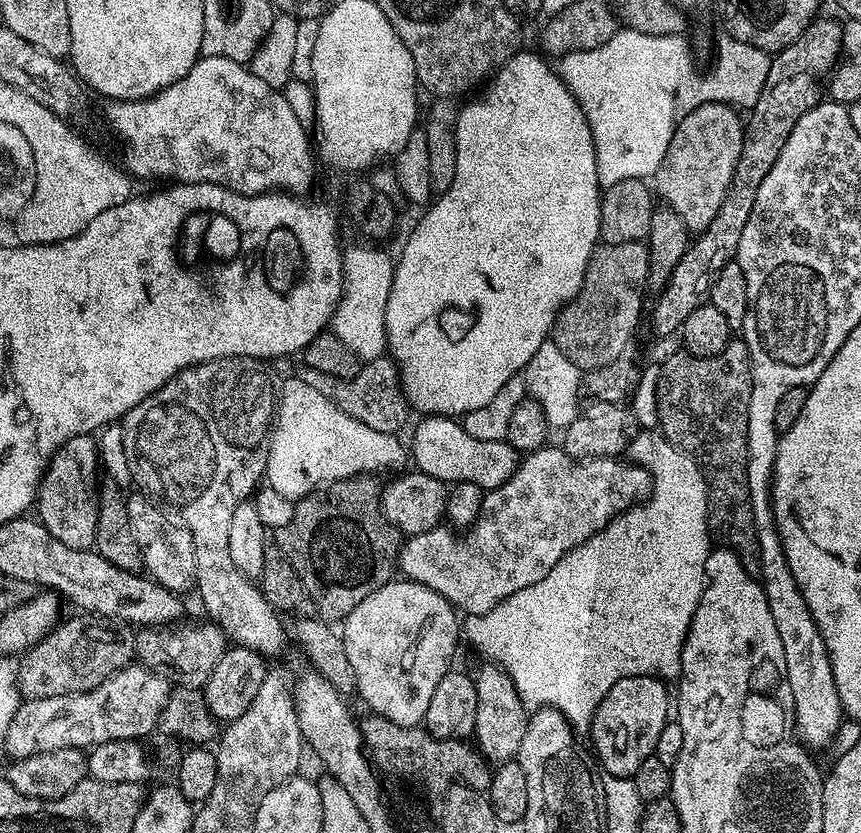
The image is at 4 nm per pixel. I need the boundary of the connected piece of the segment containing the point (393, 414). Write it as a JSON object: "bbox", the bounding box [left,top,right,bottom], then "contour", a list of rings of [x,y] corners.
{"bbox":[311,355,410,433],"contour":[[[387,355],[379,356],[376,360],[369,360],[366,364],[365,378],[354,380],[334,380],[331,378],[316,378],[311,381],[318,394],[326,394],[350,418],[370,426],[370,430],[399,433],[400,427],[408,420],[410,405],[404,395],[404,385],[400,383],[400,371],[394,367],[393,361]]]}

